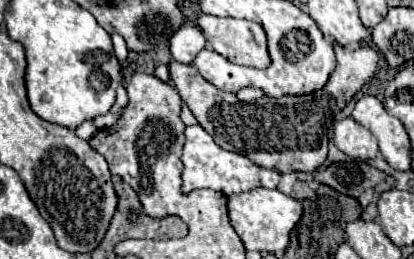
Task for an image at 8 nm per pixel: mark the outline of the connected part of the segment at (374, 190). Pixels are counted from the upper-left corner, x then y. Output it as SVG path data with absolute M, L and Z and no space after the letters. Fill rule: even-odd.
M364 160L334 162L314 172L314 180L334 188L340 194L352 196L362 206L362 220L370 222L378 216L376 200L382 192L394 186L394 178L370 166Z

